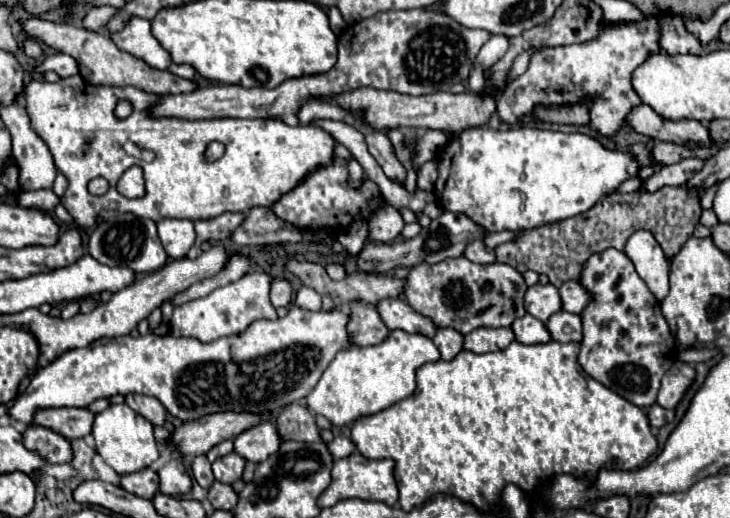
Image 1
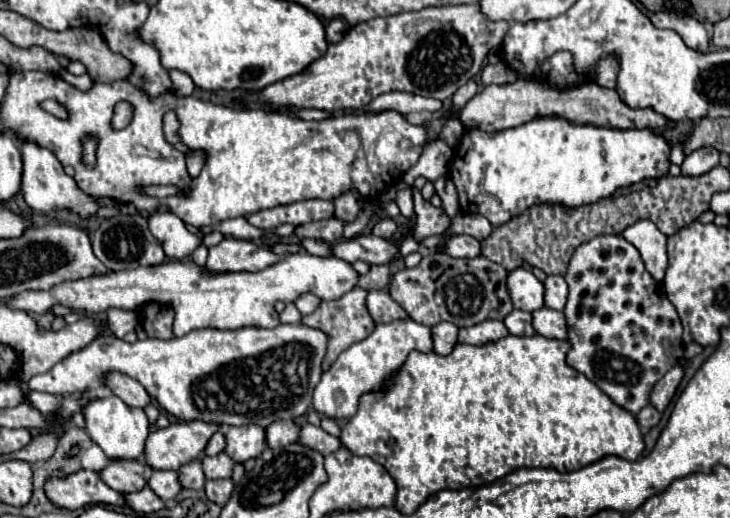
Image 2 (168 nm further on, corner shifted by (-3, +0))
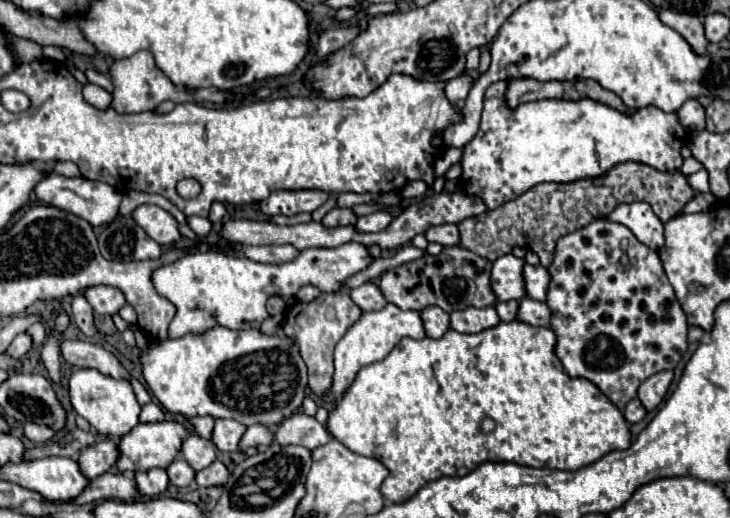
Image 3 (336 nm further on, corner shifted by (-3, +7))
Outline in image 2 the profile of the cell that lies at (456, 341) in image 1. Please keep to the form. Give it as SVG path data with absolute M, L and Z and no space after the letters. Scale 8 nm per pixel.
M439 322L431 328L433 334L433 352L435 354L449 354L453 346L457 344L457 332L459 328L451 322Z

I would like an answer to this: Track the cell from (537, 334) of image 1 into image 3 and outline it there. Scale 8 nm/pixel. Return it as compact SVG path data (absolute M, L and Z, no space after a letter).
M503 301L495 305L501 321L515 321L515 315L519 311L519 301Z

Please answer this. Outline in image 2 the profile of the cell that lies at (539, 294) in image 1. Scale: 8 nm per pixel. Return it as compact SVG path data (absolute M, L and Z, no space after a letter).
M515 268L507 276L507 290L513 308L533 312L543 308L543 284L525 268Z

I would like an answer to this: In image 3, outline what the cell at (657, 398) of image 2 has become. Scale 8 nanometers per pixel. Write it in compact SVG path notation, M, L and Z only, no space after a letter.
M661 371L661 373L655 373L651 375L641 387L639 387L639 393L637 397L641 399L643 407L647 411L653 411L655 407L659 407L659 403L663 401L669 385L673 381L673 371Z

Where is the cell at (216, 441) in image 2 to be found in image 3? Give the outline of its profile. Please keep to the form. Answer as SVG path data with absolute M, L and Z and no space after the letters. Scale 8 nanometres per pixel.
M193 417L189 419L195 427L195 433L203 439L211 439L211 431L213 431L213 425L215 425L215 419L213 417Z

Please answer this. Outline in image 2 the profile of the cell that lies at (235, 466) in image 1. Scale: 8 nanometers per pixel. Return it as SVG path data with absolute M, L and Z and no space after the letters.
M221 452L217 456L201 454L199 460L201 460L201 466L203 466L205 478L229 478L233 464L235 464L235 462L231 462L231 458L227 458L225 452Z

